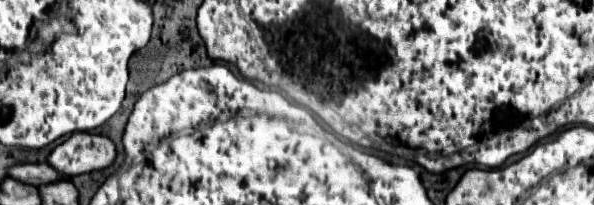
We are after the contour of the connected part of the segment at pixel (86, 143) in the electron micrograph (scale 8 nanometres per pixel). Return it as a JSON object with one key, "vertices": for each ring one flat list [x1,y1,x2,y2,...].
{"vertices":[[72,134,48,156,48,164,64,176,78,176,110,166,116,158,112,140,98,134]]}

